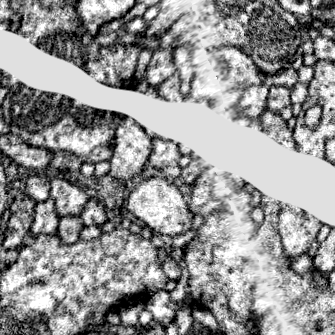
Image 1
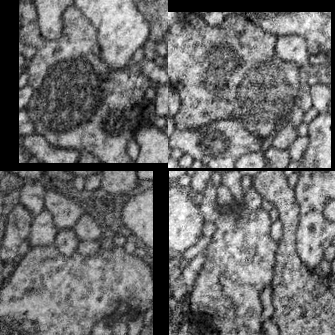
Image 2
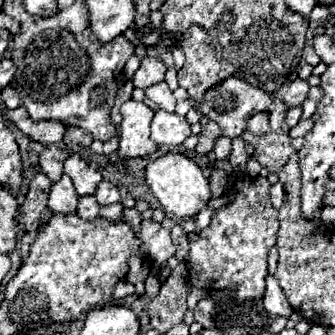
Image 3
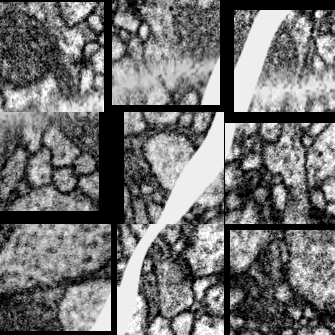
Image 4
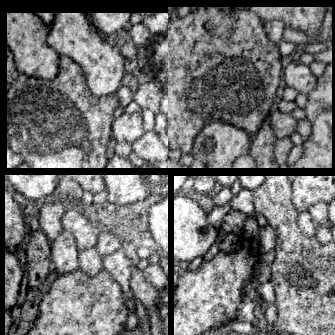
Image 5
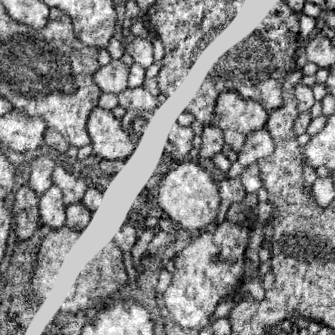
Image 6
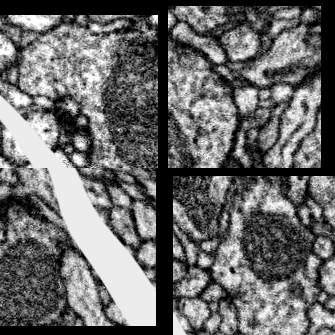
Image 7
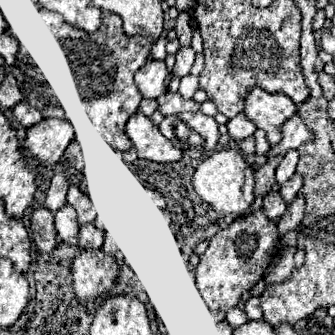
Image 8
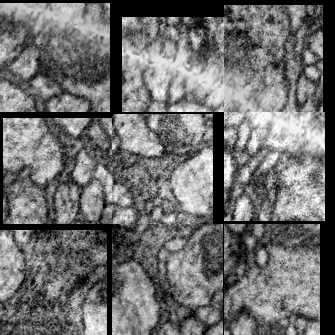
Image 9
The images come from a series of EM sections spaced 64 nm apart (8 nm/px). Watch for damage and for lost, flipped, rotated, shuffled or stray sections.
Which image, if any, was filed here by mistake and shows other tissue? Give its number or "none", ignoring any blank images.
7

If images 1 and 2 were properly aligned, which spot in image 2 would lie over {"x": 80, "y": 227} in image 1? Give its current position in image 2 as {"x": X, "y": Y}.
{"x": 72, "y": 239}

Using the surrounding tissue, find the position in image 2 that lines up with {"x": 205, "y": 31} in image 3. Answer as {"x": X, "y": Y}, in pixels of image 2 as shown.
{"x": 200, "y": 76}

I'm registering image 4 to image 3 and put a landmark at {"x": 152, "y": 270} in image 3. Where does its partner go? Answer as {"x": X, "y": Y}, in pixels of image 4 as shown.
{"x": 156, "y": 257}

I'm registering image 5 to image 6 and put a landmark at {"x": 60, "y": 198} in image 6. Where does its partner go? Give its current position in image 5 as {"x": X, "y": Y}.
{"x": 76, "y": 245}

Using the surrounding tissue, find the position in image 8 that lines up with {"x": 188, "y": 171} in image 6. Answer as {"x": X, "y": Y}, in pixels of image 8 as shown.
{"x": 216, "y": 160}

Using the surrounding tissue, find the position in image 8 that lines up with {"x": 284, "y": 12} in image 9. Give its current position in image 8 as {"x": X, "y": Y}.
{"x": 296, "y": 14}

